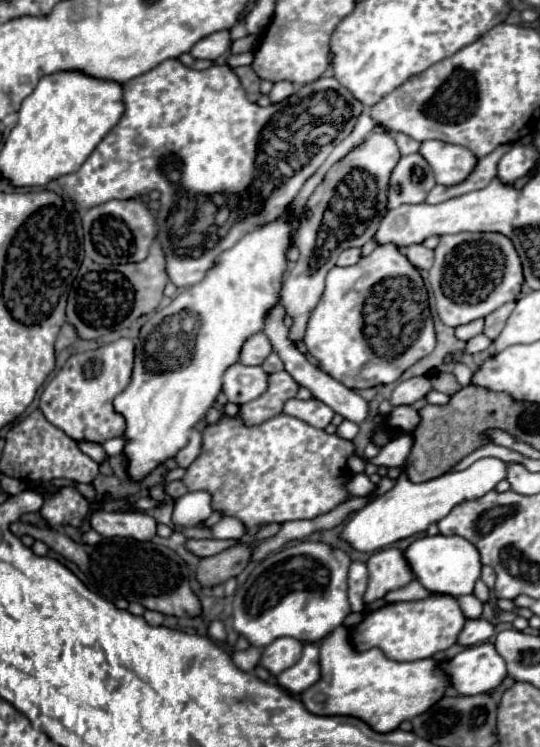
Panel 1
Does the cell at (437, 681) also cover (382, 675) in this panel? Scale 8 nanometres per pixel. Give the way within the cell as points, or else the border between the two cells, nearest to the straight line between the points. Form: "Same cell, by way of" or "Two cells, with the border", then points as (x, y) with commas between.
Same cell, by way of (389, 681)

